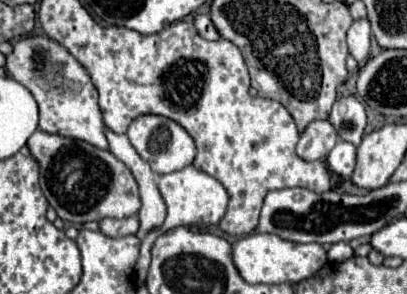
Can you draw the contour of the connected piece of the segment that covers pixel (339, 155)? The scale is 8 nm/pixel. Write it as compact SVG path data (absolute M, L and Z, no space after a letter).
M339 140L325 158L327 172L337 174L339 178L349 178L355 168L355 156L357 156L357 148L353 144L345 144L343 140Z

